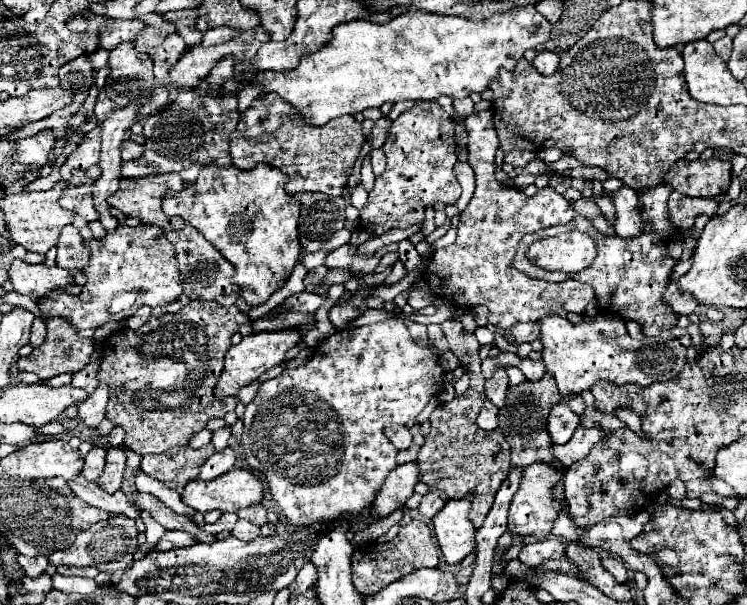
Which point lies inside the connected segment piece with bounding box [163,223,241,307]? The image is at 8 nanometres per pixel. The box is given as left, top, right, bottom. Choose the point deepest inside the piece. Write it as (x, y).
(205, 275)

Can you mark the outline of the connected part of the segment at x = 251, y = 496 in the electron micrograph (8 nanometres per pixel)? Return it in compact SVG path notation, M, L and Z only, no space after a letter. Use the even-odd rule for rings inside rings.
M235 467L213 481L189 481L183 489L181 501L199 513L211 509L221 509L225 513L255 505L261 501L261 495L263 483L251 471Z

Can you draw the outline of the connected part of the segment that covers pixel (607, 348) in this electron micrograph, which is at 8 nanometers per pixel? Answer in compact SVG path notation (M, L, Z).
M599 313L591 321L583 321L573 325L569 319L559 315L549 315L539 321L541 325L541 359L545 363L545 371L553 373L557 381L557 389L563 395L581 393L595 385L599 379L611 381L615 385L635 383L641 387L649 387L655 381L675 379L687 363L685 347L673 337L669 331L663 337L647 337L647 341L635 341L629 337L625 329L625 321Z

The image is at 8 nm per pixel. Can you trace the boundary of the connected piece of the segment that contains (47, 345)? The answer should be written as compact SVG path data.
M51 317L47 319L47 335L45 335L45 341L33 349L31 355L27 357L19 357L17 359L17 369L21 371L33 371L41 381L47 381L59 373L75 373L75 371L81 371L87 363L89 363L89 357L93 353L93 347L91 347L91 339L81 339L77 329L65 321L63 317Z

